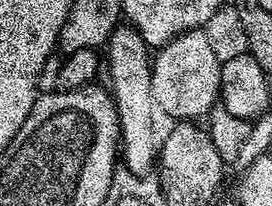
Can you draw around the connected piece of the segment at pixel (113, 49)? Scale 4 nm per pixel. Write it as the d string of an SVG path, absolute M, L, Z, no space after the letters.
M120 25L110 35L106 53L112 83L110 92L118 111L123 164L133 175L150 175L158 157L158 136L154 129L158 110L152 93L150 49L137 30L129 25Z

